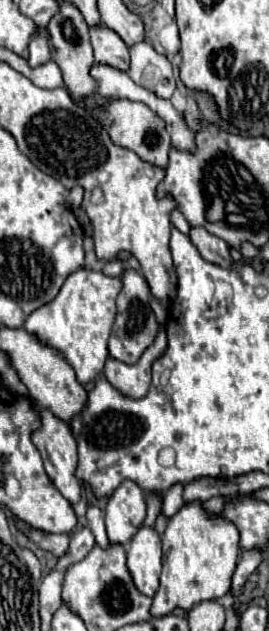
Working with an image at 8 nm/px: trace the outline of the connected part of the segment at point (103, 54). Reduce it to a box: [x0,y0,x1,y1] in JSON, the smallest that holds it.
[90,27,130,73]

